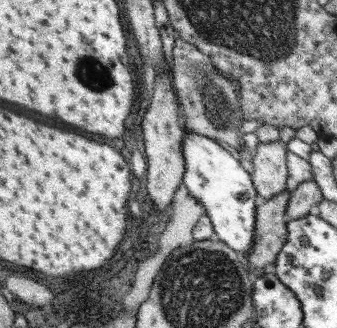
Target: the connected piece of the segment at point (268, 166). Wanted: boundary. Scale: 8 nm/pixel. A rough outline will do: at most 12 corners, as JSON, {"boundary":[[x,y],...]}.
{"boundary":[[259,143],[252,183],[261,198],[287,190],[286,143]]}

